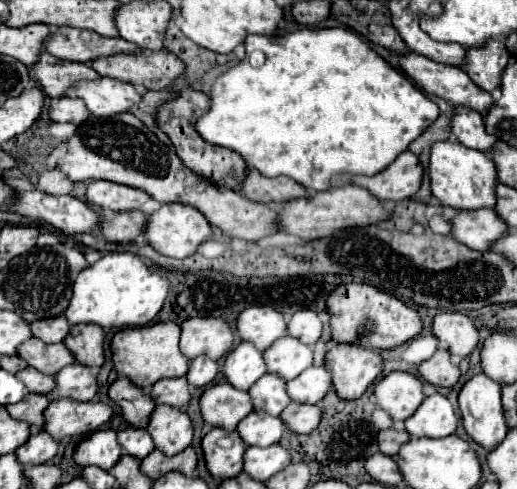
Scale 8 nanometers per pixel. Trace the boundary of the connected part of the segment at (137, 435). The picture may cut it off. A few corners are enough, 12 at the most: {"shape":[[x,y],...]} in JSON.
{"shape":[[146,428],[118,432],[118,442],[138,460],[154,450]]}

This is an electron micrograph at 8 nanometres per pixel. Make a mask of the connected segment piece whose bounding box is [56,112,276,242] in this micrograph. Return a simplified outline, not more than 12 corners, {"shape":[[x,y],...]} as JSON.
{"shape":[[134,114],[90,116],[56,168],[198,208],[230,238],[276,212],[182,164]]}

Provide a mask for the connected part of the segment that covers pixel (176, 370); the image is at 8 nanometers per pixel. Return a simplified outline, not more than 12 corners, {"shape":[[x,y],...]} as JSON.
{"shape":[[176,322],[122,328],[112,338],[120,376],[150,388],[186,376]]}

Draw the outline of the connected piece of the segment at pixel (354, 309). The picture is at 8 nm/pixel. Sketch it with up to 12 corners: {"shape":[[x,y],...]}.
{"shape":[[370,284],[328,298],[332,340],[396,348],[422,332],[418,310]]}

